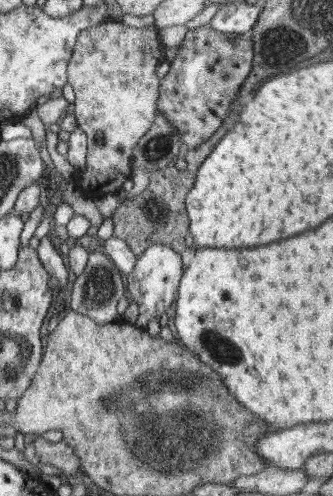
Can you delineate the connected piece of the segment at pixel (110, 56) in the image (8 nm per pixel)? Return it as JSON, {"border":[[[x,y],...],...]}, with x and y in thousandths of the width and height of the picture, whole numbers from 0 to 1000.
{"border":[[[324,42],[291,52],[270,52],[234,69],[228,93],[204,129],[204,167],[225,188],[222,234],[234,256],[261,272],[264,306],[258,335],[228,345],[228,367],[270,401],[342,391],[366,379],[366,371],[396,359],[396,304],[420,278],[444,266],[465,244],[474,216],[474,167],[483,165],[468,147],[468,133],[492,117],[523,121],[541,91],[492,99],[477,71],[474,50],[426,56],[384,54],[366,42]]]}

